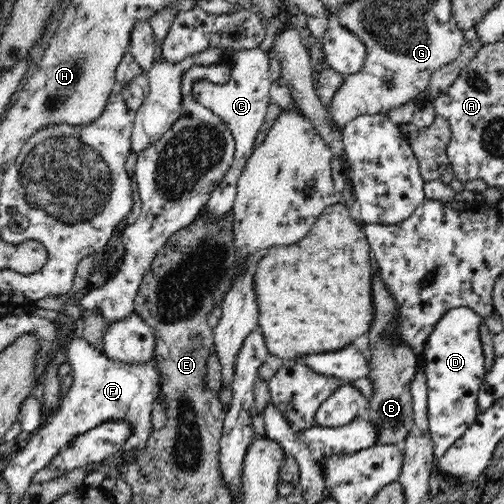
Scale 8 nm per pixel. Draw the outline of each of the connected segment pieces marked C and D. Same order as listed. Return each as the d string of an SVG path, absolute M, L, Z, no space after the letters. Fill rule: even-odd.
M259 48L242 49L233 54L233 57L234 64L228 82L217 85L210 83L210 81L196 81L193 86L195 99L224 121L224 125L230 129L235 142L232 166L228 168L224 178L220 180L216 188L210 193L207 205L204 208L204 210L207 209L211 212L213 216L217 216L217 218L228 214L233 208L237 195L237 184L247 160L256 147L256 136L260 133L269 104L271 103L269 90L273 83L268 72L268 60L271 56L267 53Z
M458 307L448 310L435 324L435 329L427 338L425 346L419 351L421 359L426 363L426 377L428 379L428 419L429 435L434 443L435 455L439 459L476 421L478 414L478 392L486 377L485 357L479 333L479 317L468 307Z

